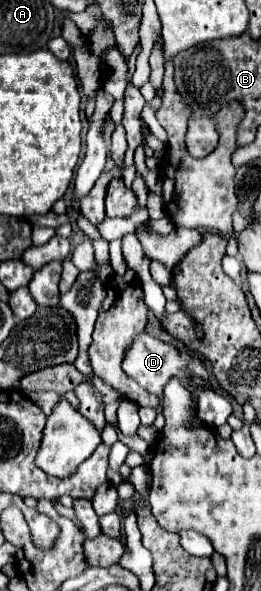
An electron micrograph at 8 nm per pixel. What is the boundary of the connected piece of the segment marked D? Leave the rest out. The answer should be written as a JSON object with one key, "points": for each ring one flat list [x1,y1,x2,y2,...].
{"points":[[146,332,138,334,132,344,126,348,126,354,124,354,124,360,122,360,122,370,134,378,142,388,146,388,148,392,152,394,162,394,162,388,166,384,166,380,170,380,170,376,178,376,180,380,186,380,188,374,196,374,196,376,202,376,204,380,208,380,208,372,206,368,202,366,200,360,188,356,186,352,180,352,176,346,172,344,166,344,158,338,152,338,148,336]]}

